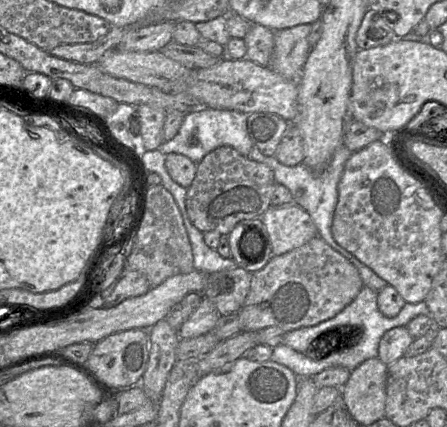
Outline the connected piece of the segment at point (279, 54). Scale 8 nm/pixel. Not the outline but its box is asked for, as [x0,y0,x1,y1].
[269,24,311,80]

